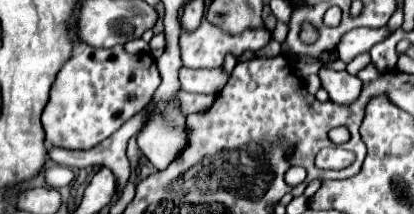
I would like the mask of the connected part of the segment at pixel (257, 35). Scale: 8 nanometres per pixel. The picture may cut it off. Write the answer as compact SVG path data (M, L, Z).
M202 19L200 27L196 31L182 31L182 35L180 35L182 61L186 67L192 67L192 69L214 69L214 67L222 67L228 53L234 55L236 59L240 59L240 55L246 51L256 53L262 47L266 47L270 43L270 39L272 39L272 31L266 25L250 29L250 31L242 31L242 35L230 35L230 33L222 31L220 27L214 27L214 23Z

